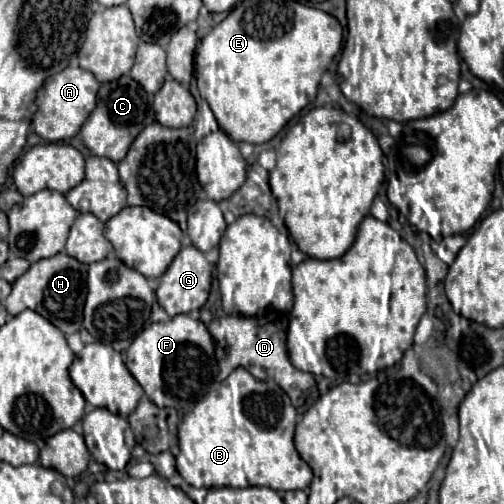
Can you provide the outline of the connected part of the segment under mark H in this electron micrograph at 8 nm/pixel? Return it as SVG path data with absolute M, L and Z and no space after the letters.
M60 252L50 260L40 260L38 264L32 264L28 272L12 284L12 292L4 300L4 306L10 312L10 316L16 316L22 310L34 310L42 318L52 322L58 330L62 330L66 336L76 334L82 328L82 310L88 294L86 274L86 264L80 264L72 256Z

